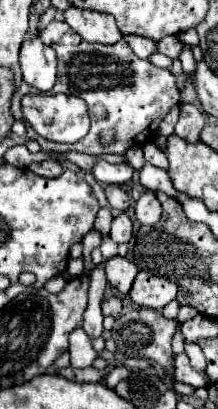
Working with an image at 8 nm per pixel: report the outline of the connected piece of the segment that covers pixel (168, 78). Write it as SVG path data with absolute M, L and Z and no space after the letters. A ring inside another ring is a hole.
M51 20L37 36L43 44L55 48L59 64L65 64L65 74L61 74L57 80L57 92L73 94L87 102L91 130L83 140L75 144L49 142L33 130L27 130L27 138L19 138L19 144L23 144L25 140L37 140L43 150L83 152L93 156L111 152L125 156L125 150L129 146L139 146L151 140L157 134L157 126L163 116L179 102L179 90L175 86L173 74L167 68L155 68L149 64L149 60L137 58L125 40L119 40L111 46L89 44L67 22L59 20ZM105 130L115 132L115 140L111 144L103 144L99 140L101 132Z

